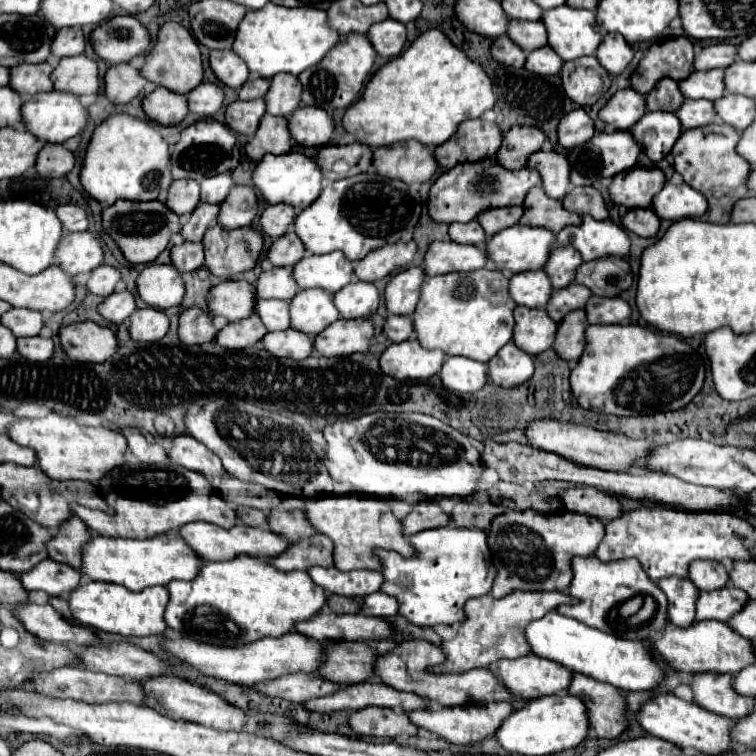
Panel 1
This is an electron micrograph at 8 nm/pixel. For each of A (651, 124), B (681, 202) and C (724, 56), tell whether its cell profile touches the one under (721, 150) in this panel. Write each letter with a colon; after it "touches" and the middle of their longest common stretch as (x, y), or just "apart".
A: touches (676, 141)
B: touches (697, 191)
C: apart

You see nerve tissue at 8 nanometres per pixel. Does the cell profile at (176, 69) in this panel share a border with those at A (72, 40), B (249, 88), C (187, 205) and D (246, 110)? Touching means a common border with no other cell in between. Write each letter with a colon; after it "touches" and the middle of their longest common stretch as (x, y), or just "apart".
A: apart
B: apart
C: apart
D: apart

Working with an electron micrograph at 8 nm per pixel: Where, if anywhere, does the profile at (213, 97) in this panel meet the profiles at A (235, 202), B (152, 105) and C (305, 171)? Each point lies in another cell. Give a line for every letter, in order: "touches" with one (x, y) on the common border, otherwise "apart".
A: apart
B: touches (187, 103)
C: apart

